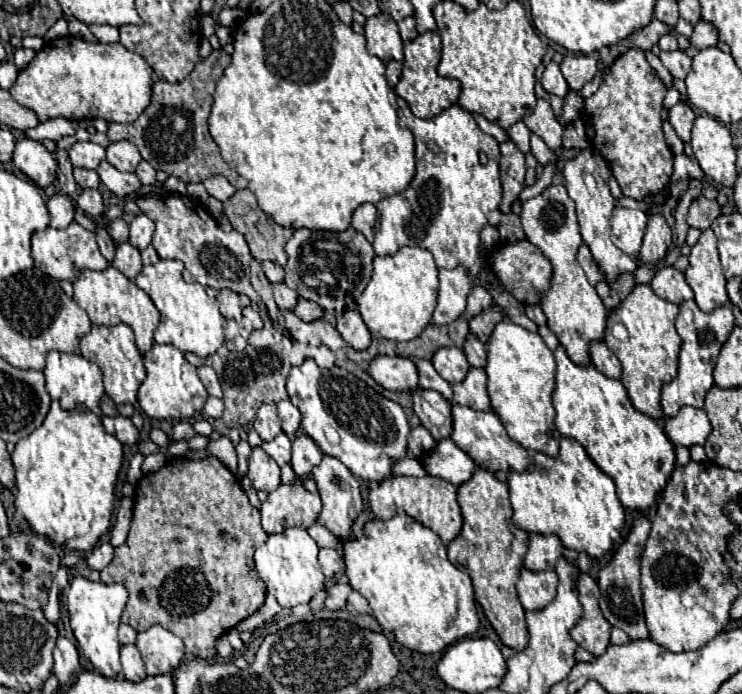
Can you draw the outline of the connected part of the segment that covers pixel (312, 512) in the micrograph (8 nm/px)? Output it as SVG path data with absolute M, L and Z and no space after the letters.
M300 479L292 485L280 485L260 507L262 529L270 535L288 527L310 527L316 523L320 507L320 497L304 491Z

